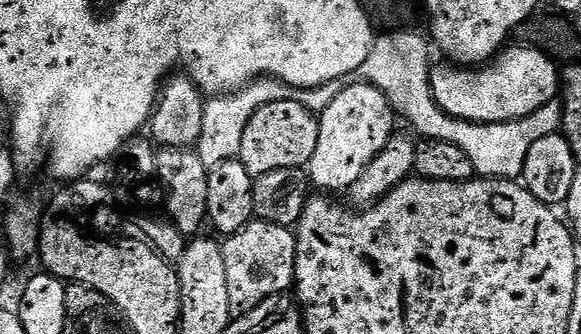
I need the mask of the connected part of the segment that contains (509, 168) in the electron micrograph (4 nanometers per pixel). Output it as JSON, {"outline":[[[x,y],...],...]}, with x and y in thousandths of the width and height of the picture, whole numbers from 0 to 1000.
{"outline":[[[657,96],[649,105],[633,156],[633,180],[627,180],[620,213],[621,243],[632,246],[661,275],[671,302],[673,323],[687,356],[706,362],[704,386],[714,404],[744,419],[771,419],[771,431],[785,431],[812,479],[818,524],[833,533],[897,536],[902,491],[909,479],[909,455],[936,407],[950,407],[967,389],[967,311],[955,299],[923,323],[909,347],[880,365],[833,371],[807,365],[771,347],[750,311],[740,260],[742,189],[733,189],[733,126],[719,96]]]}

